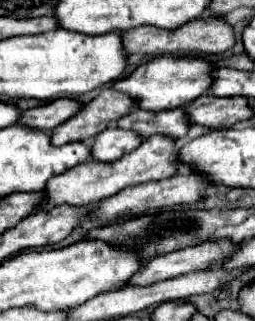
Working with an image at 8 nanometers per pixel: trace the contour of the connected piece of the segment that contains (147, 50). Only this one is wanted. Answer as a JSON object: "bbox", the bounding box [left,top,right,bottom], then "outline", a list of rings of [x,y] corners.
{"bbox":[123,18,235,56],"outline":[[[199,18],[191,20],[171,32],[163,32],[161,28],[131,28],[131,32],[123,32],[123,48],[129,56],[133,54],[221,54],[235,44],[233,28],[223,18]]]}

